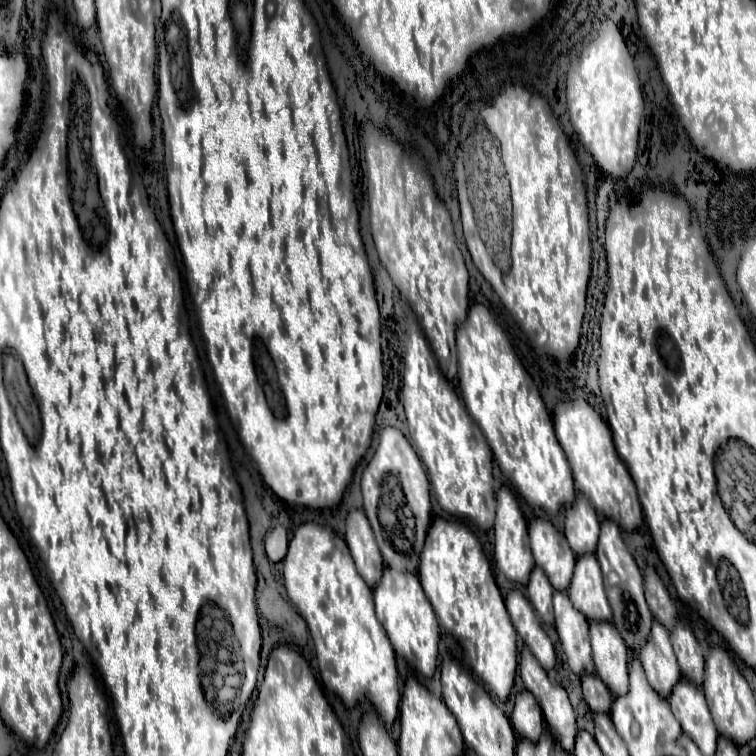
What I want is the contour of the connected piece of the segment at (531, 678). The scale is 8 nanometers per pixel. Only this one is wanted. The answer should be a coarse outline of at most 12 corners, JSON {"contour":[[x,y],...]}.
{"contour":[[521,650],[523,686],[541,704],[547,730],[571,752],[577,724],[567,692]]}

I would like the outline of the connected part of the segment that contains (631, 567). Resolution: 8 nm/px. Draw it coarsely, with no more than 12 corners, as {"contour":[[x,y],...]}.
{"contour":[[603,518],[595,550],[613,624],[635,650],[653,614],[621,528]]}

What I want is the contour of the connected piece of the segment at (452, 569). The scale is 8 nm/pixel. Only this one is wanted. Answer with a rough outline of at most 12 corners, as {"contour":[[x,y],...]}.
{"contour":[[435,518],[419,580],[499,700],[517,636],[473,530]]}

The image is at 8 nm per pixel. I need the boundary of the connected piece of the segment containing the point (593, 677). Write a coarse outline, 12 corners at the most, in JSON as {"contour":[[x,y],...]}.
{"contour":[[583,672],[583,698],[591,712],[609,712],[613,694],[595,674]]}

